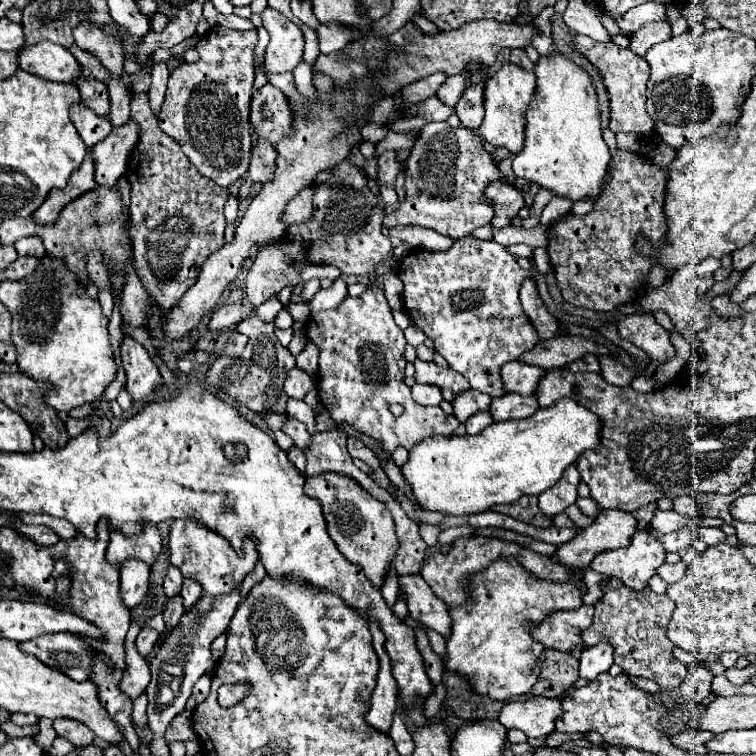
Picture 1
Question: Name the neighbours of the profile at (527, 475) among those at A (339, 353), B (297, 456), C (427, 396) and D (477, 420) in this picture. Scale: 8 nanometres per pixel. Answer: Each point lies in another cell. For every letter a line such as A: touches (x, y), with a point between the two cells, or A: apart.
A: touches (431, 437)
B: apart
C: apart
D: touches (481, 431)

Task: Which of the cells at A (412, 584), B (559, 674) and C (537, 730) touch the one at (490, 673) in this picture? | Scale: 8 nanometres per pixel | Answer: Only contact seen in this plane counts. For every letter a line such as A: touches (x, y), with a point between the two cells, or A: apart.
A: touches (450, 622)
B: touches (538, 672)
C: touches (512, 699)

